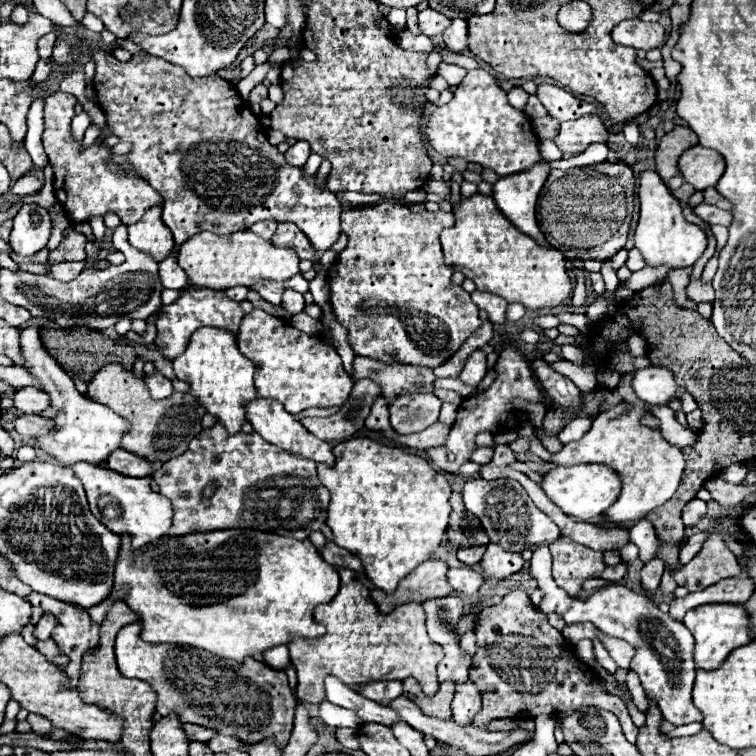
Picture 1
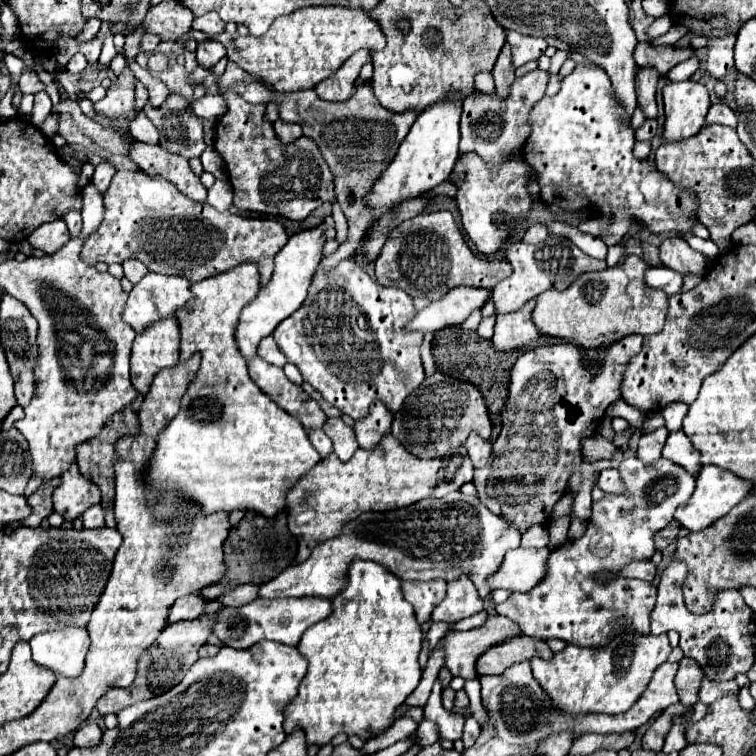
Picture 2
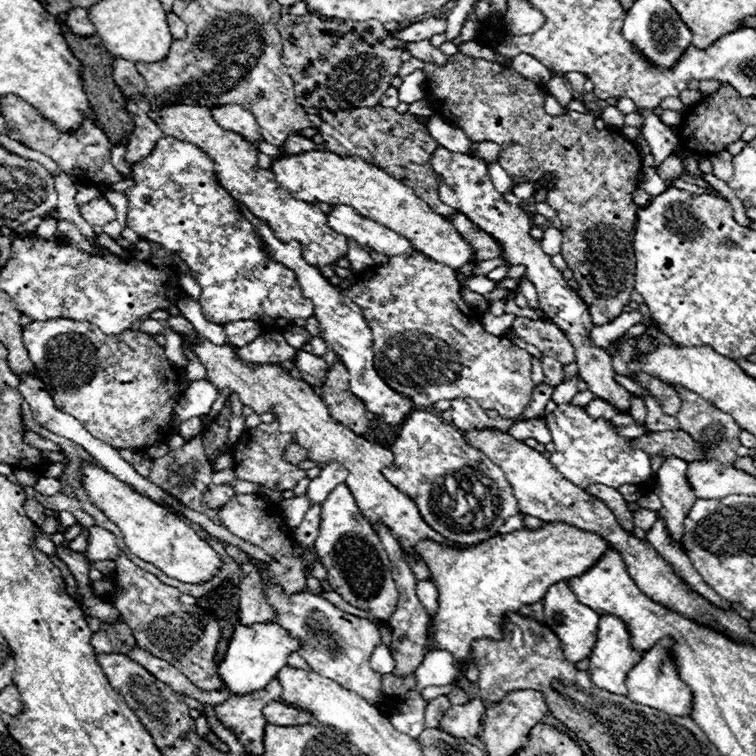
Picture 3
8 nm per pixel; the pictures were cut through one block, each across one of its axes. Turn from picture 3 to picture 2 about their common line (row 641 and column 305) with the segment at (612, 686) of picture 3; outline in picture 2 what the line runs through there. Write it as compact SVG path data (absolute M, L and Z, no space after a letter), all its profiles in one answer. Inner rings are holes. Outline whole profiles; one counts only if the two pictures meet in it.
M282 598L282 600L254 600L244 606L222 606L216 612L212 634L230 648L248 648L260 640L274 640L296 646L304 630L330 614L330 600L326 598Z

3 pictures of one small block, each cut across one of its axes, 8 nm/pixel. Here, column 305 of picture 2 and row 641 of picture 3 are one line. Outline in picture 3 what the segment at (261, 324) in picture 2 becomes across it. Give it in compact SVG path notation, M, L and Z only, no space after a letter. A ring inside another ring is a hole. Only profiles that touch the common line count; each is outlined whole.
M262 622L252 626L236 626L228 652L218 666L218 672L232 694L246 694L264 688L286 666L286 658L298 650L300 642L292 638L280 624Z

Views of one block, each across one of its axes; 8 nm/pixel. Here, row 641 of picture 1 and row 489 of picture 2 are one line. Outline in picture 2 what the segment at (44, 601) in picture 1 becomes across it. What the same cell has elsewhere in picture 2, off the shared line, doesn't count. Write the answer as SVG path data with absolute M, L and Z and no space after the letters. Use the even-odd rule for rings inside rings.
M72 462L70 470L66 470L60 480L60 486L56 486L52 492L54 510L64 514L68 520L78 518L86 508L100 502L98 486L80 474L78 464Z

